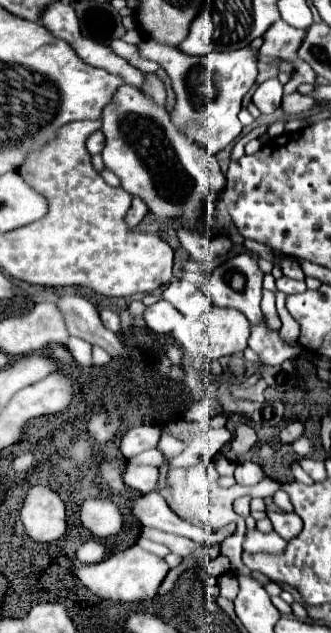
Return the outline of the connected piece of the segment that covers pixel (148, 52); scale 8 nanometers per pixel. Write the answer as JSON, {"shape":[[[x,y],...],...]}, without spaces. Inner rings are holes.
{"shape":[[[144,39],[138,43],[140,55],[144,59],[156,61],[172,79],[176,91],[176,107],[170,113],[172,123],[190,141],[204,147],[208,153],[216,155],[220,149],[230,145],[242,131],[238,121],[240,101],[254,85],[258,75],[258,53],[250,47],[228,51],[228,53],[208,53],[206,57],[190,57],[178,47],[160,45],[154,39]]]}

